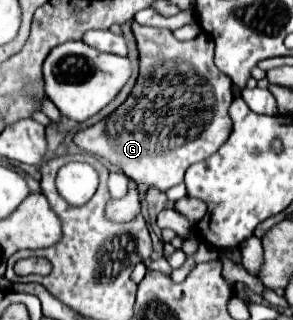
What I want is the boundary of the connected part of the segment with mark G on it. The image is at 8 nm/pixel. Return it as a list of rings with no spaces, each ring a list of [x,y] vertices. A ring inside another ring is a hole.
[[[132,24],[138,50],[140,50],[140,76],[128,96],[128,100],[106,120],[78,132],[74,136],[76,146],[116,164],[130,180],[142,186],[154,186],[162,192],[184,182],[184,172],[190,164],[202,162],[212,156],[230,136],[232,120],[228,108],[234,100],[232,82],[214,66],[214,40],[210,36],[198,36],[190,42],[180,42],[168,28]]]

